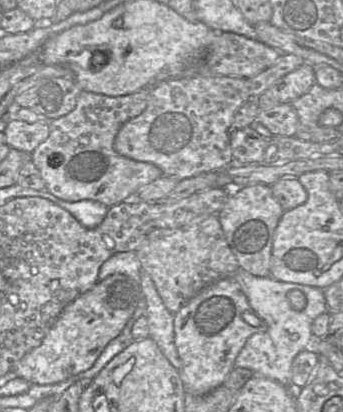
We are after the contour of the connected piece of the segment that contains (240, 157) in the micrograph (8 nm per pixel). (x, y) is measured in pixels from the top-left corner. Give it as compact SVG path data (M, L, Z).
M251 126L234 131L230 135L233 164L250 164L263 161L267 139Z

